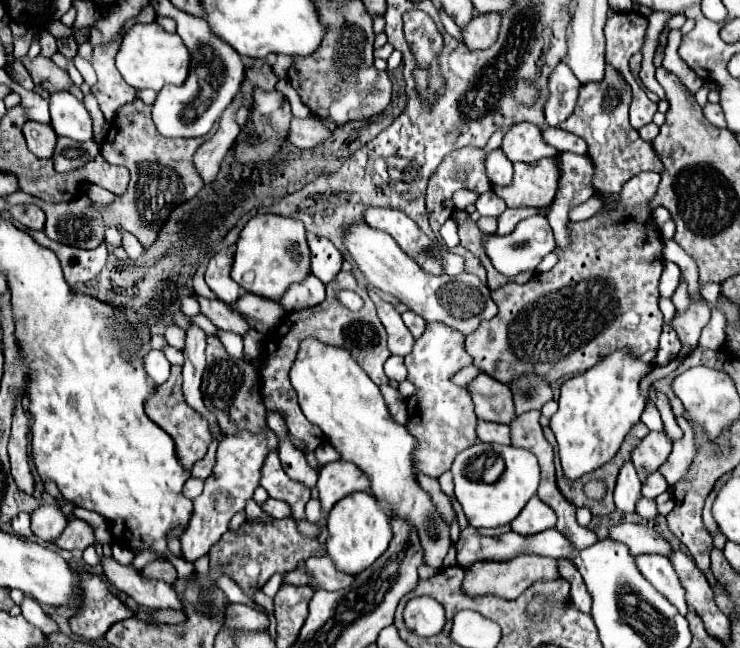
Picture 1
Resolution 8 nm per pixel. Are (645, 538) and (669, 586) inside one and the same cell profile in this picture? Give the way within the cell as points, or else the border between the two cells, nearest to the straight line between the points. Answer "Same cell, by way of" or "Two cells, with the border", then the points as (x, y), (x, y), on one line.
Two cells, with the border (636, 556), (655, 554), (663, 555), (663, 557), (670, 558)

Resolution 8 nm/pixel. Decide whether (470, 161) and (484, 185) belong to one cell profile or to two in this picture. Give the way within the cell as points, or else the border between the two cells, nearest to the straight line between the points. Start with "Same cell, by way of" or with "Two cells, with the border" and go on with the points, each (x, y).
Same cell, by way of (478, 172)

